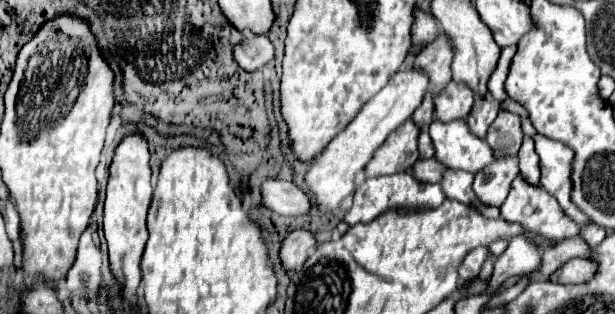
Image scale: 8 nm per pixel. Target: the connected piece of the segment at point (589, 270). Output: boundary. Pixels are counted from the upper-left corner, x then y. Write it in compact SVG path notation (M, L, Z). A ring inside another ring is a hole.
M571 258L567 264L563 264L559 270L551 274L553 282L587 282L595 274L595 264L591 264L587 258Z

